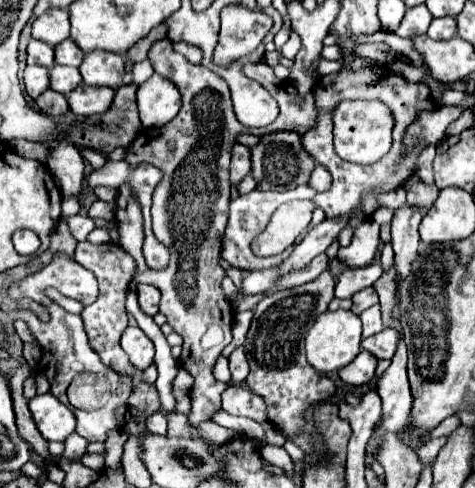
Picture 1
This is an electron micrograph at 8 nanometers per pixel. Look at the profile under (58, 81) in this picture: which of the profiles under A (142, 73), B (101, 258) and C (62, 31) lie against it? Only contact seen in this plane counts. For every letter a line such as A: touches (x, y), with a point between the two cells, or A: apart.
A: apart
B: apart
C: apart

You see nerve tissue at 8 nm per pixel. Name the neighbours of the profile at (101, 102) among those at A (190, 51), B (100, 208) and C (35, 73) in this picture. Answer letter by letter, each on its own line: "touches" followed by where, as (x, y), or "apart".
A: apart
B: apart
C: apart

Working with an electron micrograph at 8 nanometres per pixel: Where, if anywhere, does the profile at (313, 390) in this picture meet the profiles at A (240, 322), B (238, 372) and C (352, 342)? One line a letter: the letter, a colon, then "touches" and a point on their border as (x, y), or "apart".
A: touches (248, 328)
B: touches (247, 362)
C: touches (304, 346)

